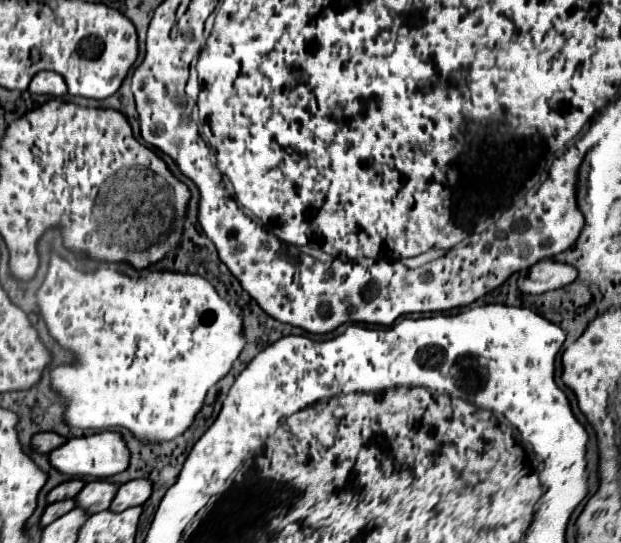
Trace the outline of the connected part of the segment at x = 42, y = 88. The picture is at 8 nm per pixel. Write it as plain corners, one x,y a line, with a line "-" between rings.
39,72
39,76
29,84
29,92
61,98
67,94
67,84
63,84
63,78
57,72

